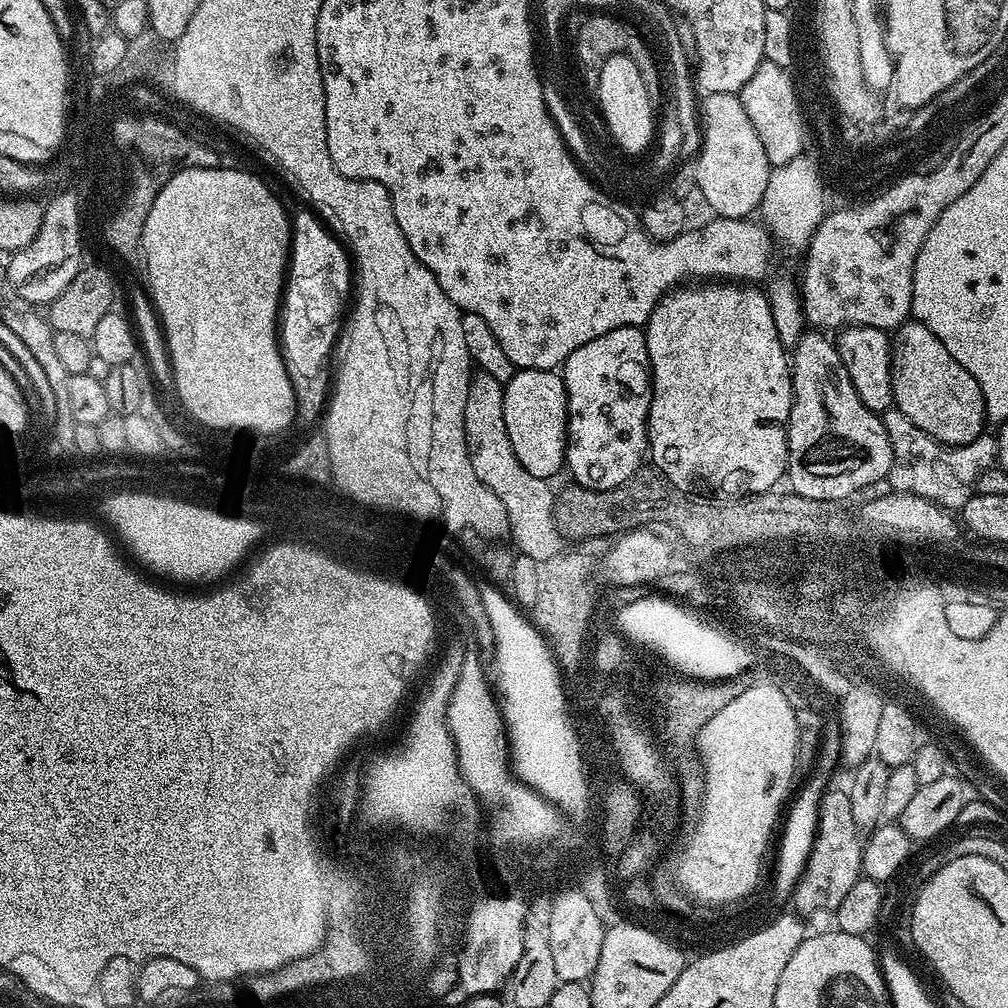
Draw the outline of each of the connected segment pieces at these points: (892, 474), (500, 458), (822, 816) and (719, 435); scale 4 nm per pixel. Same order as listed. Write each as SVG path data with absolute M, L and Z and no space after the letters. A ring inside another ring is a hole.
M893 406L885 410L882 413L882 419L892 447L892 469L888 471L886 480L887 483L892 483L891 487L895 491L909 492L918 498L926 498L930 502L939 504L942 508L959 510L974 494L976 480L982 474L982 470L993 467L997 463L995 435L985 434L974 438L974 442L969 444L949 446L939 444L934 438L930 438L930 434L926 434L926 430L918 430L918 426L914 426L914 422L910 422L910 418L906 418L906 414L902 414L902 410L898 407Z
M477 371L470 382L470 390L466 394L466 446L470 454L470 464L474 466L474 474L478 474L480 481L490 490L502 495L503 503L509 506L509 515L512 516L512 530L519 537L520 545L524 551L532 553L532 556L551 556L560 546L557 539L556 529L552 529L552 523L548 516L556 503L554 488L552 484L542 478L534 478L522 462L518 462L518 454L514 454L514 446L510 446L510 434L506 434L506 418L502 414L504 405L504 385L498 382L498 378L490 378L490 374Z
M825 791L820 797L820 809L816 815L816 837L804 872L790 897L790 903L797 908L793 909L804 918L816 916L819 912L835 913L836 908L842 906L842 898L846 898L850 886L862 879L862 830L854 822L847 791L832 791Z
M696 282L691 286L680 286L675 290L669 291L668 295L661 298L658 306L650 314L646 325L644 337L646 338L646 346L648 347L648 361L652 364L652 401L650 402L650 410L648 411L648 450L654 450L656 456L651 460L650 464L660 464L670 478L673 489L677 493L684 492L713 492L711 494L716 498L738 497L744 495L754 495L759 492L771 492L777 487L779 480L785 479L788 470L788 419L790 418L790 410L792 409L792 366L790 363L790 352L782 346L782 342L778 338L778 326L774 326L774 314L772 307L768 301L767 295L763 291L759 292L756 286L741 286L736 282Z

